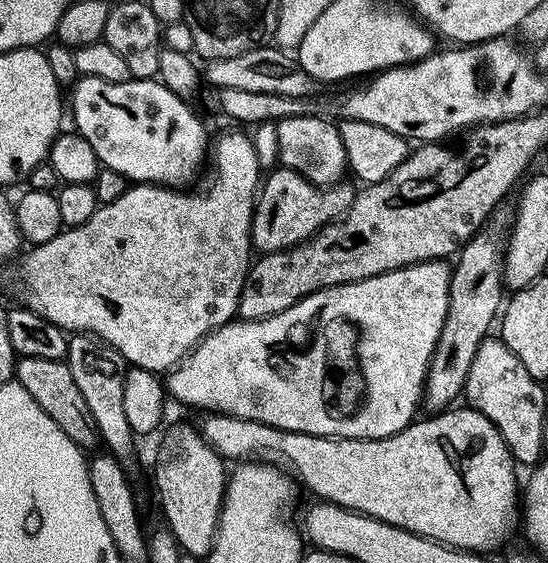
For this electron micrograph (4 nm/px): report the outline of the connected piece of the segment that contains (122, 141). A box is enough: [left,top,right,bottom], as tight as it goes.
[69,76,209,189]

